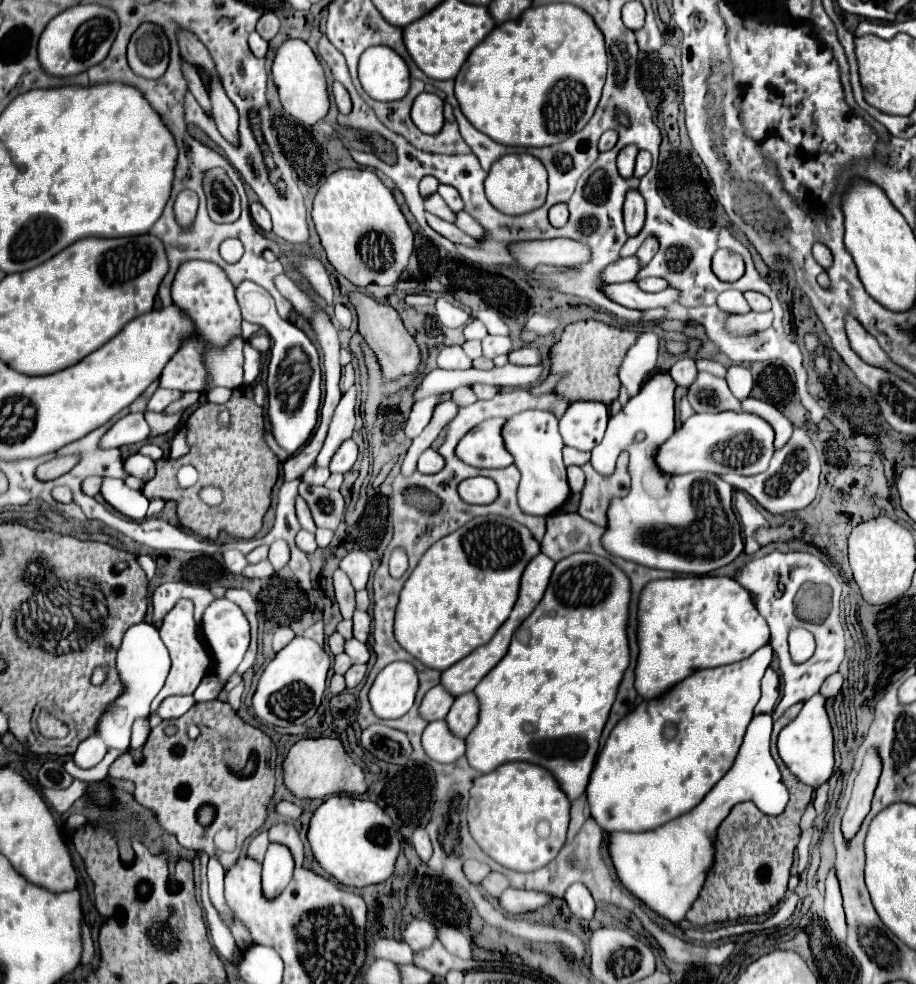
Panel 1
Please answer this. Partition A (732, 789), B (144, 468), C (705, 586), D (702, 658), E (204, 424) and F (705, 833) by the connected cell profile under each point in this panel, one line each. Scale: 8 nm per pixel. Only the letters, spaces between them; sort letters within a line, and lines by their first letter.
A F
B
C D
E

